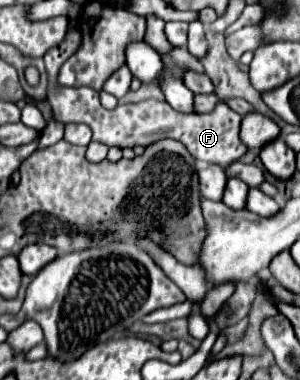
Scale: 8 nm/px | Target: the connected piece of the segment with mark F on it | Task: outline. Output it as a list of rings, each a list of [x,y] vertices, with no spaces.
[[[70,22],[70,30],[66,34],[66,40],[54,50],[48,50],[44,54],[44,64],[46,64],[46,74],[48,74],[48,90],[46,90],[46,100],[52,106],[54,118],[63,124],[67,123],[84,123],[92,128],[92,140],[110,140],[110,146],[130,146],[134,148],[136,144],[148,146],[150,142],[156,142],[158,138],[174,138],[180,140],[188,150],[194,154],[196,160],[206,160],[212,164],[228,166],[234,160],[238,160],[244,152],[246,146],[240,142],[238,132],[240,132],[240,122],[242,116],[236,114],[224,100],[218,102],[218,106],[210,114],[182,114],[176,112],[168,102],[160,100],[144,100],[136,104],[124,104],[116,106],[114,110],[106,110],[100,100],[98,92],[92,88],[66,88],[58,84],[58,70],[60,66],[78,50],[82,40],[78,22]]]

